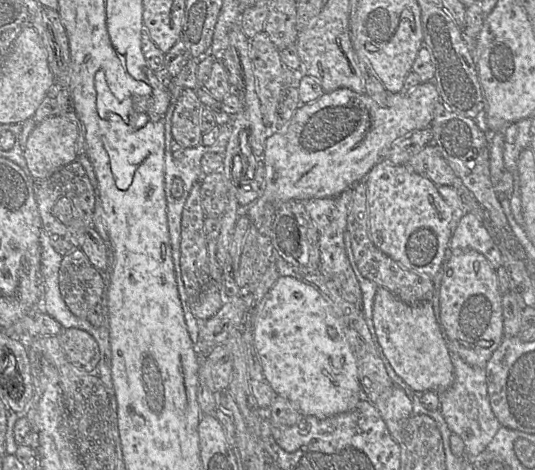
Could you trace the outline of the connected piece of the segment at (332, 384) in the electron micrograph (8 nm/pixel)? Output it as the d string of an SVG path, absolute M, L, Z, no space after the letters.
M280 276L277 281L275 282L275 284L272 286L272 288L269 290L269 292L265 295L265 297L263 298L262 302L261 302L261 311L258 313L256 320L255 320L255 325L253 328L253 346L259 356L259 360L262 366L262 370L263 370L263 375L265 377L265 379L267 380L267 382L269 383L269 385L271 386L271 388L275 391L275 393L278 396L281 396L283 398L288 399L304 416L308 416L308 415L312 415L318 418L326 418L326 417L330 417L333 415L337 415L340 413L344 413L347 412L351 409L353 409L356 404L358 403L358 401L362 398L361 396L361 387L360 387L360 382L359 382L359 378L358 378L358 366L357 366L357 362L356 362L356 358L353 354L353 351L350 347L350 344L343 332L343 328L342 328L342 321L339 318L339 316L336 314L334 308L332 307L332 305L330 304L330 302L326 299L326 297L312 284L299 280L297 278L294 278L292 276Z

